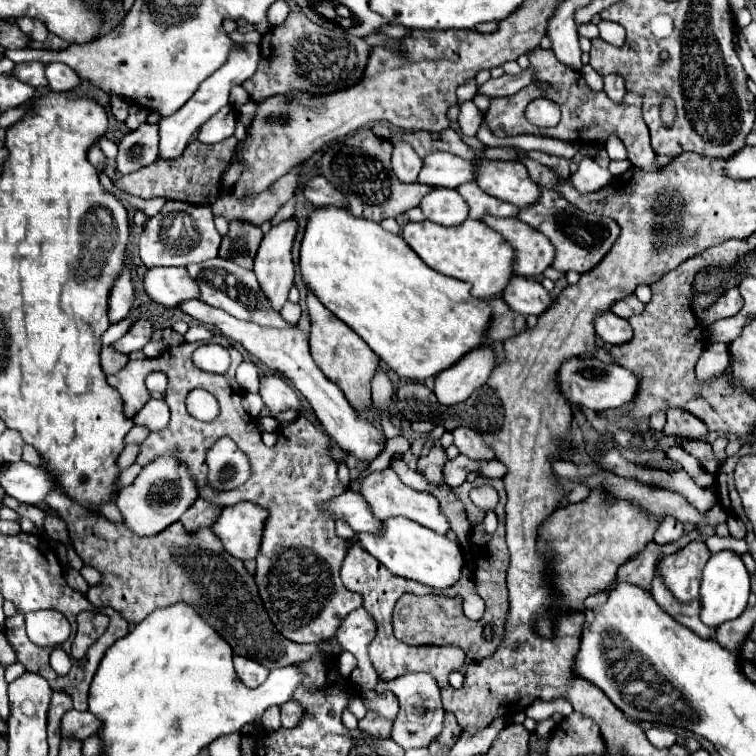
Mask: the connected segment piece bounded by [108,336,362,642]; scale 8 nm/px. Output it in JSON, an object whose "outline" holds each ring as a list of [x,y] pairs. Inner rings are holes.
{"outline":[[[214,336],[212,338],[214,344],[224,346],[230,356],[232,356],[232,364],[228,368],[226,374],[212,374],[212,372],[204,372],[200,368],[196,368],[190,360],[192,352],[196,350],[196,342],[182,342],[176,348],[168,348],[166,352],[162,352],[158,358],[142,358],[142,360],[130,360],[126,364],[126,368],[118,370],[118,374],[108,376],[108,384],[112,388],[118,390],[122,401],[123,411],[127,418],[133,418],[151,398],[149,391],[145,385],[146,374],[152,370],[162,370],[168,374],[168,390],[166,390],[166,404],[172,412],[170,418],[170,426],[164,432],[154,432],[150,434],[144,444],[140,444],[140,454],[136,458],[136,464],[146,466],[150,464],[154,458],[158,456],[166,456],[170,454],[172,458],[180,460],[188,470],[190,476],[194,478],[196,486],[198,486],[198,494],[202,498],[210,498],[210,502],[216,502],[221,506],[231,506],[240,501],[248,501],[268,510],[268,518],[266,518],[266,526],[262,532],[262,546],[256,558],[256,574],[254,580],[258,584],[258,592],[260,598],[264,602],[264,608],[268,610],[268,616],[272,620],[272,624],[278,628],[278,632],[292,640],[292,642],[322,642],[328,640],[336,634],[338,626],[342,624],[342,620],[356,608],[362,606],[362,596],[350,592],[342,580],[340,580],[340,566],[342,560],[346,556],[346,548],[344,548],[344,538],[338,538],[334,532],[334,520],[322,512],[322,504],[326,502],[326,498],[334,498],[338,494],[344,492],[344,486],[338,482],[336,476],[336,462],[332,460],[330,452],[328,452],[328,436],[322,430],[316,430],[304,416],[298,416],[294,422],[290,422],[290,426],[284,426],[284,432],[280,432],[280,438],[274,446],[264,446],[260,432],[256,428],[254,418],[242,408],[240,404],[240,386],[234,378],[236,368],[243,362],[243,356],[224,338],[224,336]],[[194,388],[204,388],[210,394],[214,394],[220,402],[220,416],[212,422],[200,422],[196,418],[192,418],[186,412],[186,396],[190,390]],[[220,436],[230,436],[236,446],[250,458],[250,478],[246,480],[246,484],[242,484],[240,488],[226,490],[226,492],[216,492],[212,486],[208,486],[206,478],[208,478],[208,466],[206,466],[206,450],[208,446],[212,446],[212,442],[216,442]]]}

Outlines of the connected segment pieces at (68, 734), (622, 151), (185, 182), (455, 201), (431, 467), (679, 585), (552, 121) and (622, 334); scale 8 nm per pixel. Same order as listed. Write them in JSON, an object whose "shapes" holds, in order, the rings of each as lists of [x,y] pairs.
{"shapes":[[[[68,710],[62,716],[62,726],[60,726],[60,736],[62,738],[76,738],[76,740],[86,740],[88,736],[94,736],[98,730],[98,718],[94,718],[90,712],[78,712],[78,710]]],[[[610,134],[610,138],[606,140],[606,152],[610,156],[610,160],[626,160],[626,146],[622,144],[622,140],[618,138],[618,134]]],[[[228,138],[212,146],[204,146],[202,142],[194,140],[186,146],[180,158],[168,162],[154,162],[142,170],[136,170],[134,174],[120,176],[116,184],[124,192],[140,198],[176,198],[190,204],[212,204],[220,192],[220,176],[232,162],[234,146],[236,138]]],[[[432,188],[420,202],[424,216],[442,226],[458,226],[468,218],[468,204],[450,188]]],[[[432,446],[426,456],[420,456],[416,470],[422,472],[424,478],[426,478],[430,484],[434,484],[434,486],[444,486],[442,470],[444,470],[446,460],[448,460],[446,450],[444,450],[442,446]]],[[[690,542],[674,554],[668,554],[658,564],[658,576],[664,586],[680,602],[692,602],[698,598],[702,568],[710,558],[710,550],[704,542]]],[[[536,98],[528,104],[526,108],[526,120],[534,126],[546,128],[546,126],[556,126],[560,122],[560,110],[554,102],[548,98]]],[[[612,310],[598,312],[594,318],[594,328],[596,334],[608,344],[624,344],[632,338],[632,328],[628,320],[618,318]]]]}

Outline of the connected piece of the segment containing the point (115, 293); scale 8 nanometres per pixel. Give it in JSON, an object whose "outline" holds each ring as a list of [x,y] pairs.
{"outline":[[[124,268],[122,276],[114,284],[114,288],[110,292],[110,300],[108,300],[108,316],[110,316],[112,324],[116,324],[128,316],[128,310],[132,306],[132,296],[134,296],[134,288],[132,288],[132,280],[130,280],[130,270]]]}

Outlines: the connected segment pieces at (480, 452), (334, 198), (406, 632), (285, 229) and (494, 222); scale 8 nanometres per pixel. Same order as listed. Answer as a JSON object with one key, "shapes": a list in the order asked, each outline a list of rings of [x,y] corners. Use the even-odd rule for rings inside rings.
{"shapes":[[[[460,426],[460,428],[454,428],[452,434],[454,434],[454,446],[460,450],[460,454],[466,454],[474,460],[492,460],[494,458],[490,448],[482,442],[482,438],[474,430]]],[[[322,176],[310,178],[304,184],[302,194],[314,206],[346,206],[344,196],[330,182],[326,182],[326,178],[322,178]]],[[[480,478],[480,482],[478,482],[478,480],[476,480],[476,482],[464,482],[462,486],[458,486],[458,488],[452,488],[452,490],[454,490],[454,494],[458,494],[458,498],[460,498],[460,500],[464,502],[464,506],[466,506],[466,518],[468,518],[468,522],[470,522],[470,536],[476,536],[476,540],[472,542],[472,556],[474,556],[474,586],[476,586],[476,594],[478,594],[478,596],[480,596],[480,598],[482,598],[482,600],[486,602],[486,612],[484,612],[484,616],[482,616],[480,620],[476,620],[476,622],[474,622],[474,620],[468,620],[468,618],[464,616],[464,612],[462,612],[462,598],[460,598],[460,596],[438,596],[438,594],[430,594],[430,596],[414,596],[414,594],[404,594],[404,596],[402,596],[402,598],[400,598],[398,602],[396,602],[396,606],[394,606],[394,634],[396,634],[396,638],[398,638],[398,640],[402,640],[402,642],[406,642],[406,644],[410,644],[410,646],[420,646],[420,644],[444,644],[444,646],[458,646],[458,648],[462,648],[462,650],[466,652],[466,656],[468,656],[468,660],[470,660],[470,662],[480,662],[480,660],[488,658],[490,654],[494,654],[494,650],[496,650],[496,648],[500,646],[500,642],[502,642],[502,638],[504,638],[504,628],[506,628],[506,618],[508,618],[508,588],[506,588],[506,568],[508,568],[508,564],[510,564],[510,556],[508,556],[508,546],[506,546],[506,542],[504,542],[504,504],[506,504],[506,492],[504,492],[504,486],[502,486],[502,482],[500,482],[500,480],[490,480],[490,478]],[[480,482],[482,482],[482,484],[490,484],[490,486],[494,486],[494,488],[496,488],[496,492],[498,492],[498,496],[500,496],[500,502],[498,502],[498,506],[496,506],[496,514],[498,514],[498,528],[496,528],[496,532],[494,532],[494,534],[488,534],[488,532],[484,532],[484,528],[482,528],[482,520],[484,520],[484,512],[482,512],[482,510],[478,510],[478,508],[476,508],[476,506],[474,506],[474,504],[472,504],[472,502],[468,500],[468,492],[470,492],[470,490],[472,490],[474,486],[478,486]]],[[[290,218],[280,222],[262,238],[254,258],[254,274],[274,310],[282,310],[294,282],[294,262],[290,252],[294,236],[296,220]]],[[[490,216],[490,218],[482,218],[482,222],[490,226],[492,230],[496,230],[498,234],[502,234],[506,242],[510,242],[514,250],[514,272],[516,274],[534,278],[550,266],[554,258],[554,246],[550,244],[546,236],[538,234],[538,230],[526,226],[518,218]]]]}

